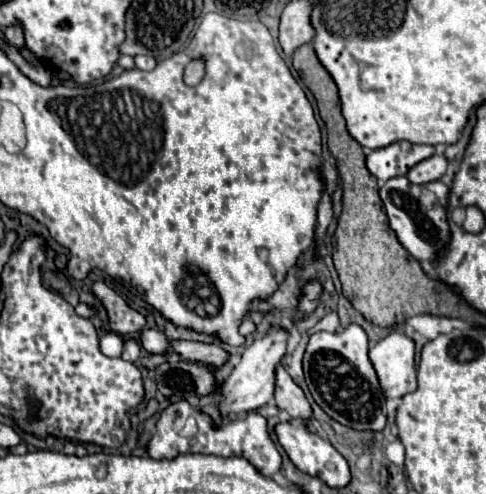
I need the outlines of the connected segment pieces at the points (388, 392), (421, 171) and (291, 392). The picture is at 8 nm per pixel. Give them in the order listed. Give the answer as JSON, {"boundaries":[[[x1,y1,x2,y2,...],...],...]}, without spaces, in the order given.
{"boundaries":[[[389,332,369,350,369,360,385,398,401,398,417,388,415,344,409,336]],[[433,154,431,158,415,164,407,172,407,178,413,184,427,184,427,182,433,182,433,180,439,180,445,174,445,170,447,170,447,158,439,156,439,154]],[[279,364,275,368,275,402,277,408,285,410,291,418,307,420,311,416,311,406,303,394,303,390,291,380,285,368]]]}

